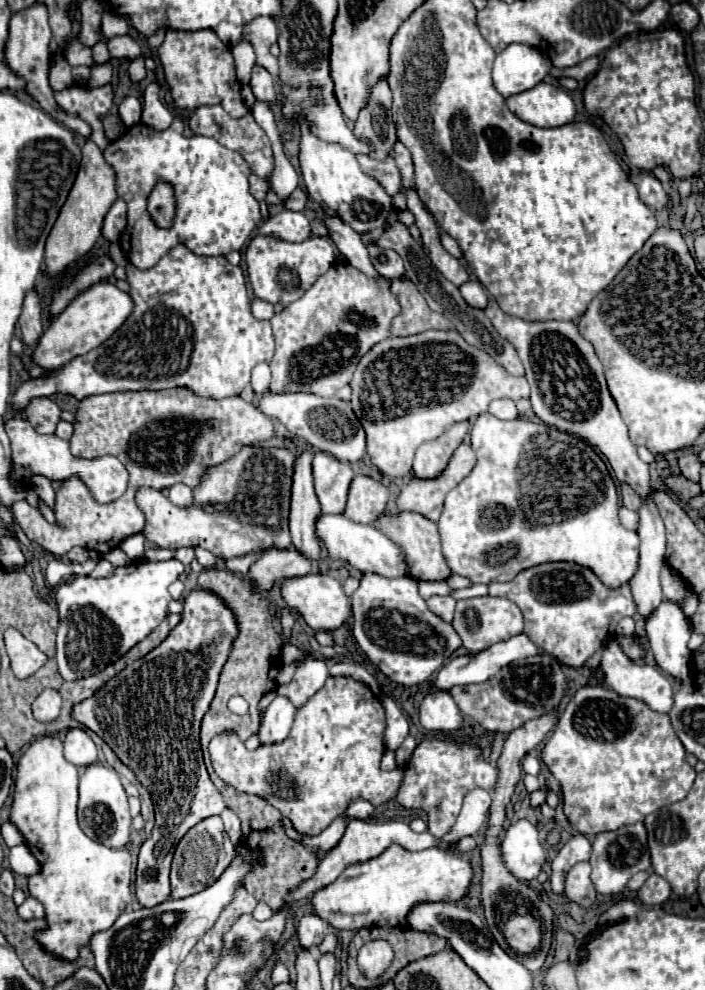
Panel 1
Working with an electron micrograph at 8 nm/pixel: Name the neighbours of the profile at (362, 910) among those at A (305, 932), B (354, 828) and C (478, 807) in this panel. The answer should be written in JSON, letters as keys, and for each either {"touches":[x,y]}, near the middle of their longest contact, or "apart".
{"A":{"touches":[322,918]},"B":{"touches":[371,859]},"C":{"touches":[445,848]}}

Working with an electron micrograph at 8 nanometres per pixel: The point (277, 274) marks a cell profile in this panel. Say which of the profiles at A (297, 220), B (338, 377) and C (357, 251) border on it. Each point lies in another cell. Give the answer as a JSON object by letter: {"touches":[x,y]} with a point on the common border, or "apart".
{"A":{"touches":[282,239]},"B":{"touches":[312,284]},"C":{"touches":[333,244]}}

